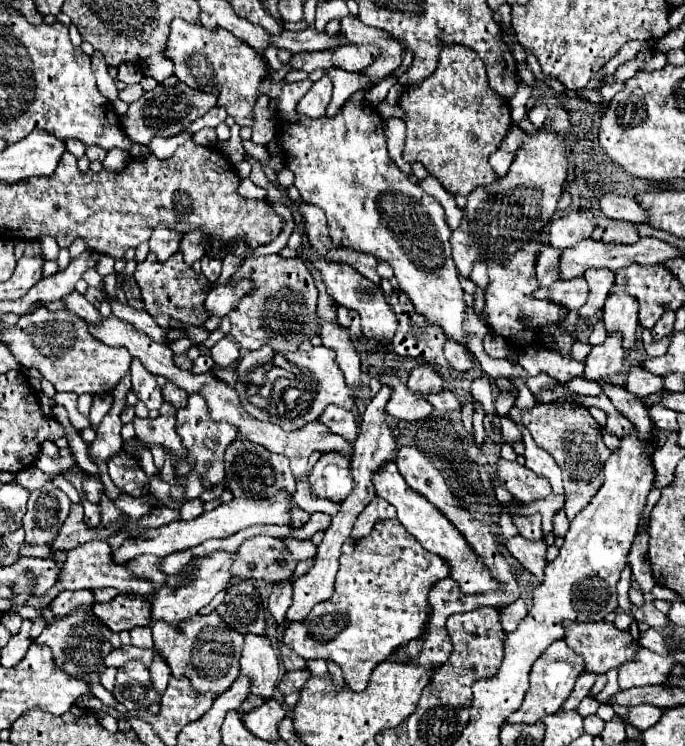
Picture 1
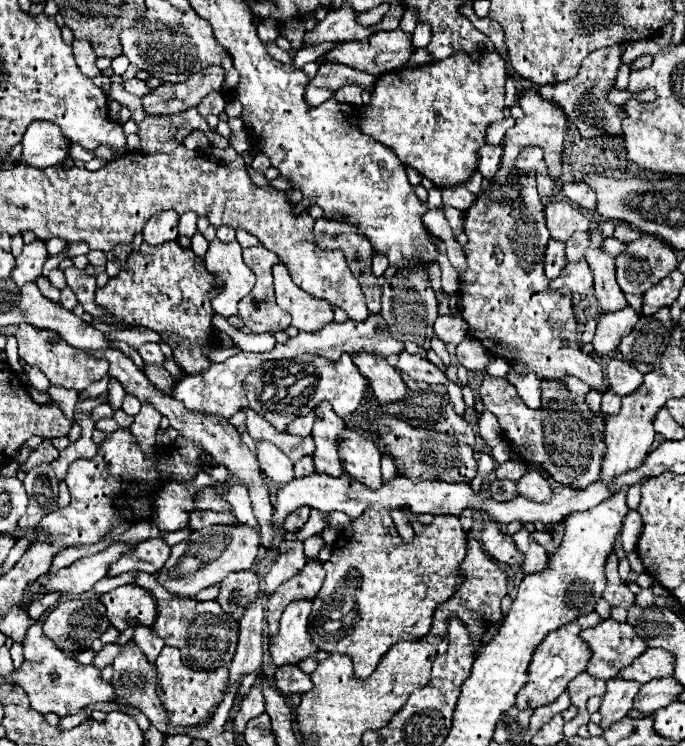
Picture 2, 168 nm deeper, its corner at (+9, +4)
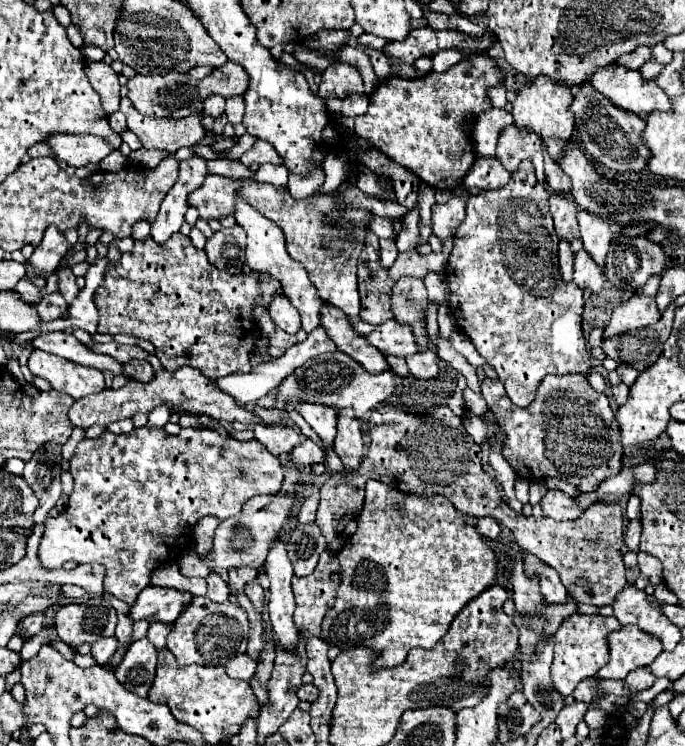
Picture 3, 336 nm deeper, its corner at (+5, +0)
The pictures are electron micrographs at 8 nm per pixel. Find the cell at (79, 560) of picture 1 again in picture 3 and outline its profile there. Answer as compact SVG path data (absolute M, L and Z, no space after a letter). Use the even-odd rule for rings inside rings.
M194 596L184 608L166 638L166 648L176 656L180 666L200 664L200 666L226 666L226 662L238 654L246 652L248 644L248 616L232 602L212 602L208 596Z

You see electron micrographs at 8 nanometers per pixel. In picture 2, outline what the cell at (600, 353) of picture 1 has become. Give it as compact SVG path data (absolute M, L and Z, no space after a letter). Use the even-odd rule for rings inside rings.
M628 306L618 312L608 312L606 316L598 316L596 322L596 336L592 340L596 354L610 354L618 348L620 340L632 332L634 324L640 320L640 314Z

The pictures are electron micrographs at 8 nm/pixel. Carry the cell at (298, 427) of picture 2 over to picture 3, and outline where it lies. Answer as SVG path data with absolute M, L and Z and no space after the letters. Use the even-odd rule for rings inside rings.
M258 424L254 428L254 436L274 456L290 452L296 444L300 444L306 438L302 432L298 432L296 426L264 426L264 424Z

